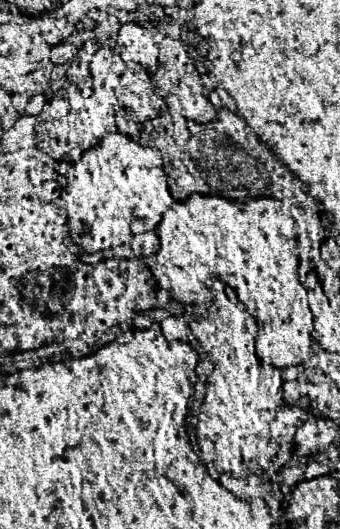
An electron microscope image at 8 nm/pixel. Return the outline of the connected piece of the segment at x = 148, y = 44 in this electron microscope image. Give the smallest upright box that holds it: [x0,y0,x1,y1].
[117,22,159,66]

